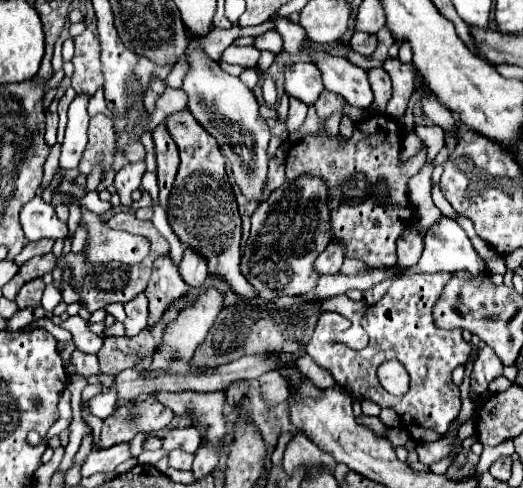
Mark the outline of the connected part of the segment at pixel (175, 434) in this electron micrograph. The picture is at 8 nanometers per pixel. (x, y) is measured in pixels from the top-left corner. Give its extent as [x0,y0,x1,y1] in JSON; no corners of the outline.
[164,428,200,452]

